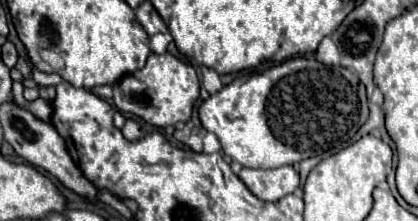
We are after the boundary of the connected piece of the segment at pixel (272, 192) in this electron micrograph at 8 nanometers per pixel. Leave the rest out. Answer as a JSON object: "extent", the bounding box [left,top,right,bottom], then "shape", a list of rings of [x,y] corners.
{"extent":[241,167,299,201],"shape":[[[291,167],[277,169],[241,169],[241,181],[247,189],[263,201],[279,201],[281,197],[293,193],[299,187],[299,173]]]}

